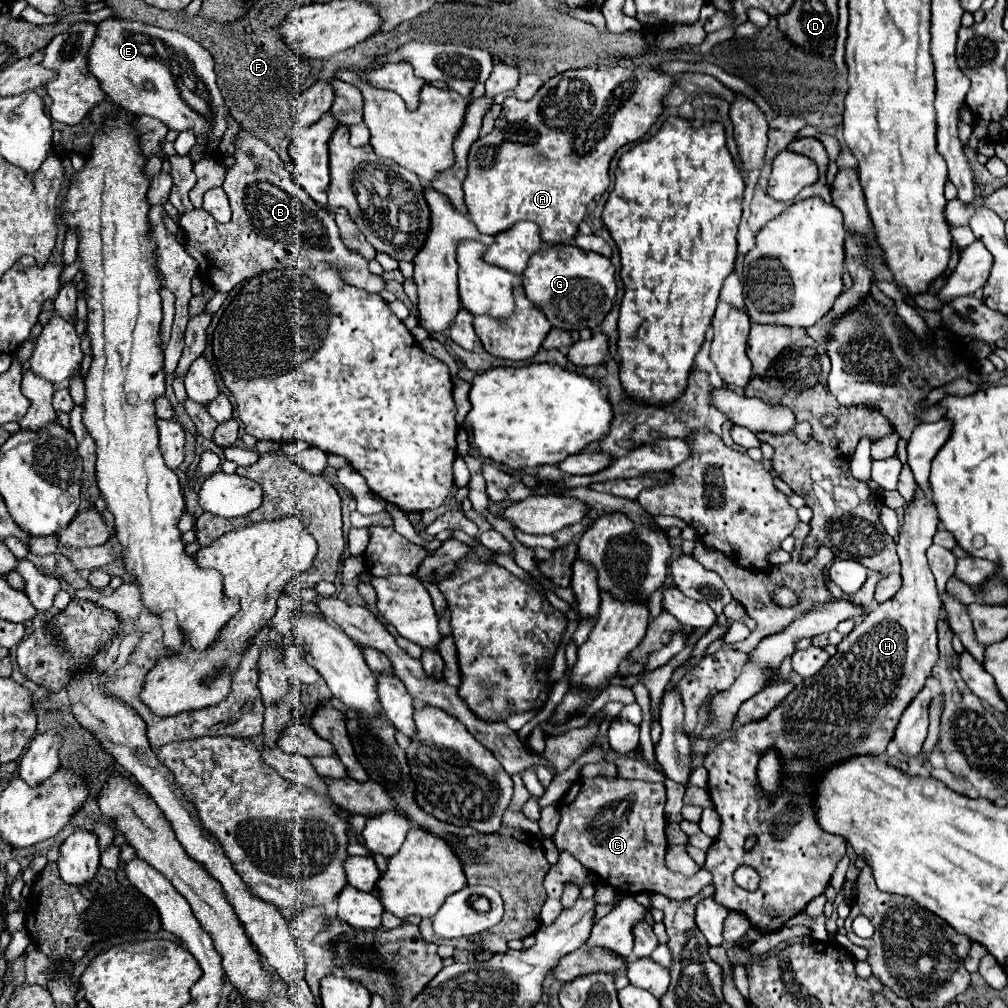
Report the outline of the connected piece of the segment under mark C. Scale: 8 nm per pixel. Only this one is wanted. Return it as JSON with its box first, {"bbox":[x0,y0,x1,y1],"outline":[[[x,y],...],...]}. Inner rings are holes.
{"bbox":[552,777,712,901],"outline":[[[602,777],[576,779],[558,805],[562,817],[552,839],[560,851],[570,851],[584,867],[596,873],[616,893],[636,895],[644,891],[684,901],[710,885],[712,877],[704,867],[694,877],[678,875],[666,867],[664,803],[666,789],[662,783],[626,781],[620,777],[616,777],[614,781],[606,781]],[[596,817],[604,819],[600,819],[598,823]]]}

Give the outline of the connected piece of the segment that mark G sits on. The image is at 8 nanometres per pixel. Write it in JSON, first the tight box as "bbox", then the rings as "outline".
{"bbox":[522,245,616,331],"outline":[[[546,245],[534,253],[522,275],[526,297],[544,311],[546,319],[566,331],[596,329],[616,301],[616,275],[608,257],[572,245]]]}

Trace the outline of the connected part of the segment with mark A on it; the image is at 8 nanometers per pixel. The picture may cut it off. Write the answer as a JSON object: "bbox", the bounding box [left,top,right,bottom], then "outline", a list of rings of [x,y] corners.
{"bbox":[464,65,674,243],"outline":[[[592,65],[570,69],[548,79],[530,101],[506,97],[496,127],[486,137],[480,137],[470,147],[468,155],[464,201],[478,231],[486,233],[486,227],[512,227],[518,221],[534,221],[546,243],[566,243],[574,239],[580,221],[586,217],[586,205],[600,197],[610,185],[610,159],[622,145],[638,141],[650,129],[662,113],[664,95],[672,87],[674,77],[652,67],[630,71],[612,65]]]}

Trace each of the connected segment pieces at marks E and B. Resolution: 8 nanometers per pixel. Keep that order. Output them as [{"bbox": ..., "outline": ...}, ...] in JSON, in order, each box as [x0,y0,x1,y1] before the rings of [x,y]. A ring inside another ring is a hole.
[{"bbox":[86,19,228,141],"outline":[[[106,19],[96,25],[96,37],[86,57],[88,69],[116,105],[136,115],[156,117],[174,131],[194,129],[208,141],[222,139],[228,107],[216,85],[214,59],[194,39],[156,25]],[[142,81],[152,81],[156,91],[146,91]]]},{"bbox":[180,131,384,293],"outline":[[[240,131],[236,145],[238,145],[238,151],[234,153],[236,165],[230,167],[226,181],[222,185],[232,205],[230,223],[218,225],[216,219],[210,217],[204,209],[196,209],[180,217],[180,223],[186,231],[186,251],[198,261],[198,273],[202,281],[214,283],[216,289],[222,293],[230,293],[238,283],[248,281],[258,273],[266,273],[282,267],[302,267],[302,263],[316,265],[324,261],[330,267],[336,267],[340,271],[342,281],[346,281],[348,285],[366,289],[370,293],[384,291],[382,277],[372,275],[368,271],[368,261],[362,259],[362,255],[358,255],[356,251],[348,251],[344,247],[334,217],[326,209],[318,207],[314,199],[310,199],[306,189],[284,169],[280,157],[264,141],[260,141],[258,137],[246,131]]]}]

